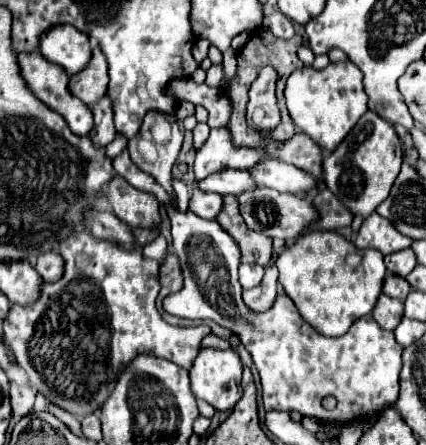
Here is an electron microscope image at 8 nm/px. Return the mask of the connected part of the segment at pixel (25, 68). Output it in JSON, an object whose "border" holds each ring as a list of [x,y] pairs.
{"border":[[[39,52],[19,54],[17,58],[19,58],[21,74],[23,74],[27,86],[31,86],[31,90],[35,92],[35,96],[41,102],[45,102],[51,110],[55,110],[57,114],[61,114],[65,118],[65,122],[69,124],[69,128],[75,134],[89,134],[91,132],[91,126],[93,126],[93,112],[89,110],[89,106],[85,102],[79,102],[79,98],[75,98],[69,92],[69,76],[67,76],[67,72],[59,64],[47,62]]]}

